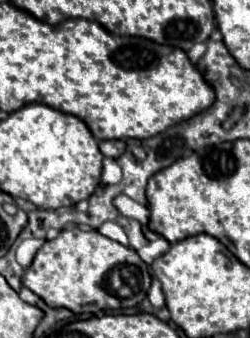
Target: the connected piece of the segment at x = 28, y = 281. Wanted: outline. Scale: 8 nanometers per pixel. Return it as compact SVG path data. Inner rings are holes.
M62 229L52 241L36 253L32 265L24 271L22 285L42 297L50 307L66 307L72 313L98 313L106 309L136 307L146 299L150 287L148 265L132 247L124 247L96 229Z

